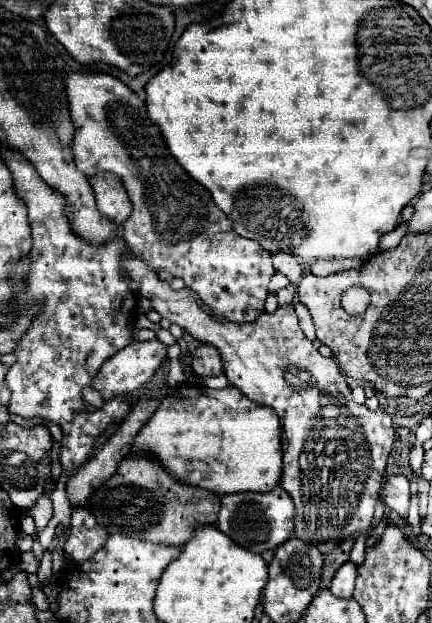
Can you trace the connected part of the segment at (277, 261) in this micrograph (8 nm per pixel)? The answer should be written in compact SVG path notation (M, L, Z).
M276 253L276 255L272 255L272 259L274 259L274 267L276 267L276 271L280 271L280 273L290 273L292 277L290 277L290 281L292 281L292 285L298 285L298 281L300 281L300 277L302 277L302 271L300 271L300 267L298 267L298 263L296 263L296 257L288 257L288 255L284 255L284 253Z

